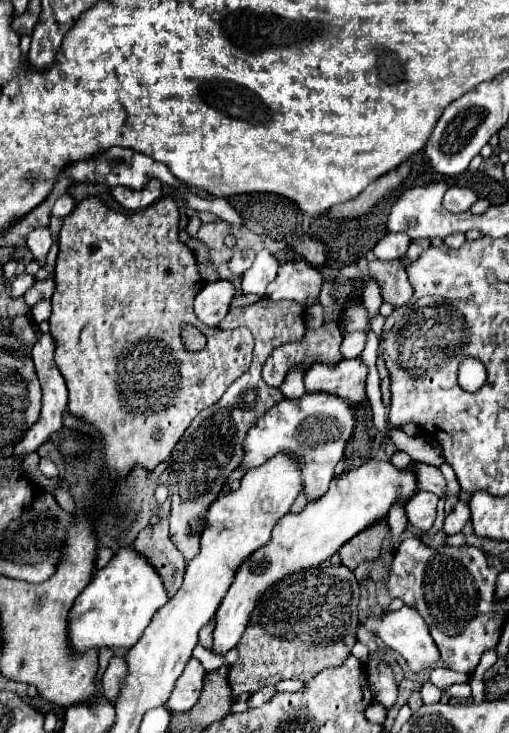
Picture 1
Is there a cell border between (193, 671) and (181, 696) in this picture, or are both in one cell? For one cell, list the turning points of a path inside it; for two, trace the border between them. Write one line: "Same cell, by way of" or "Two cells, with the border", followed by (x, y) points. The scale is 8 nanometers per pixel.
Same cell, by way of (183, 684)

